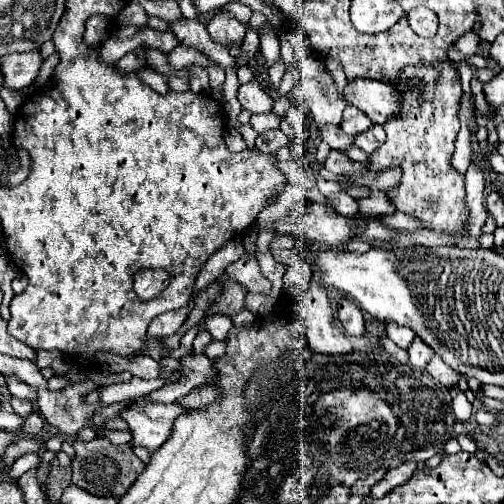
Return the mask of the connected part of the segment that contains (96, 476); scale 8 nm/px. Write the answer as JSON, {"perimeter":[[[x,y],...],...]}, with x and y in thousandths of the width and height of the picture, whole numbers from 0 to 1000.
{"perimeter":[[[190,865],[179,877],[147,873],[143,889],[151,897],[151,909],[143,913],[143,956],[190,984],[226,984],[226,988],[246,984],[250,972],[266,960],[266,952],[282,937],[282,929],[290,925],[282,913],[270,909],[258,881],[226,885],[198,865]]]}

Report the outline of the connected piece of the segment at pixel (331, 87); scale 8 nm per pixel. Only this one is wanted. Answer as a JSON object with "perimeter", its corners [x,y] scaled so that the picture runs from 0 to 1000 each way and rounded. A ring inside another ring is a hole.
{"perimeter":[[[659,147],[631,151],[623,159],[595,159],[579,183],[579,194],[591,206],[611,206],[615,234],[631,250],[675,246],[687,198],[671,183]]]}

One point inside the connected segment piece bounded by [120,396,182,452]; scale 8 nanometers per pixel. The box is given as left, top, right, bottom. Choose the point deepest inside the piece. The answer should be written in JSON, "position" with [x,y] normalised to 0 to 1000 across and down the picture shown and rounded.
{"position":[298,839]}

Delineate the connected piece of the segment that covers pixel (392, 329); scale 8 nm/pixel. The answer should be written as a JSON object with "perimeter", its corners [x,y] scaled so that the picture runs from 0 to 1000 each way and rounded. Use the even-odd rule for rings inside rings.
{"perimeter":[[[770,639],[770,671],[790,687],[790,690],[802,690],[810,694],[825,671],[821,655],[813,651],[802,651],[802,647],[790,647],[786,639]]]}

